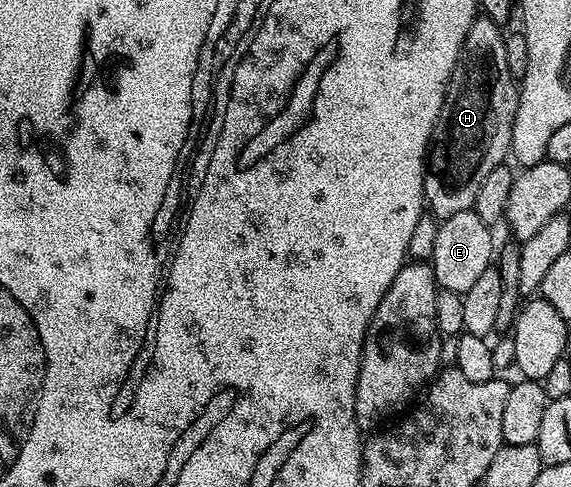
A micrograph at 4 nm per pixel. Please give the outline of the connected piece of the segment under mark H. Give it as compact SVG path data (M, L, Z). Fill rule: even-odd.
M476 17L459 52L429 145L423 198L432 217L445 221L453 214L474 209L477 190L481 190L489 170L508 159L518 105L517 82L509 74L509 62L505 62L504 33L491 19Z

